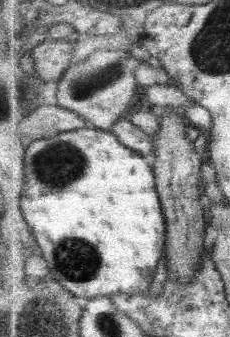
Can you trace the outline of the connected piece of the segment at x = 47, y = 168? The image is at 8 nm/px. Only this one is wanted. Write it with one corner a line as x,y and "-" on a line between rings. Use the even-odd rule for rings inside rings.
94,127
80,128
59,133
56,137
44,137
31,141
27,146
25,155
25,185
21,195
21,210
33,231
33,236
43,255
45,266
49,268
50,277
56,277
56,281
60,281
62,287
68,287
74,296
90,300
94,297
116,295
116,293
136,295
136,293
148,292
148,287
152,285
154,275
156,275
156,267
162,259
163,247
166,246
167,242
166,216
157,189
155,170
146,163
143,155
120,141
119,137
110,130

